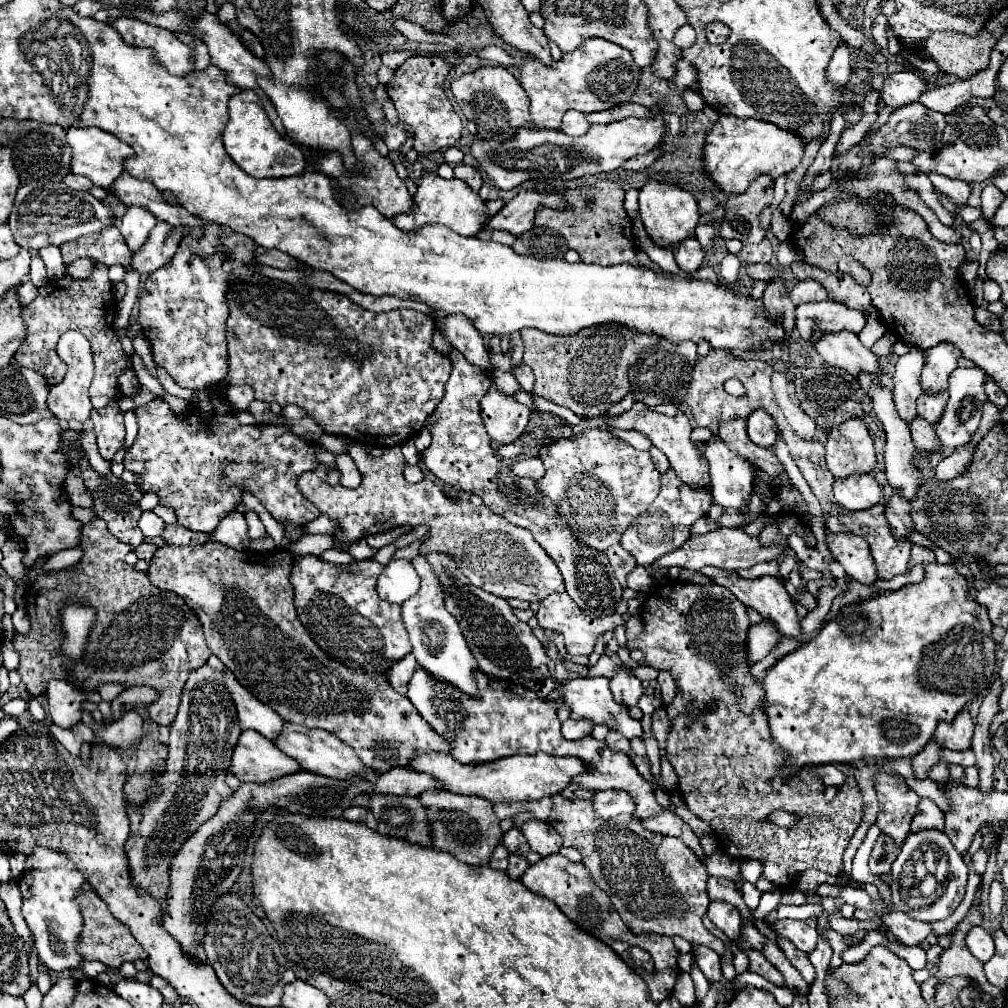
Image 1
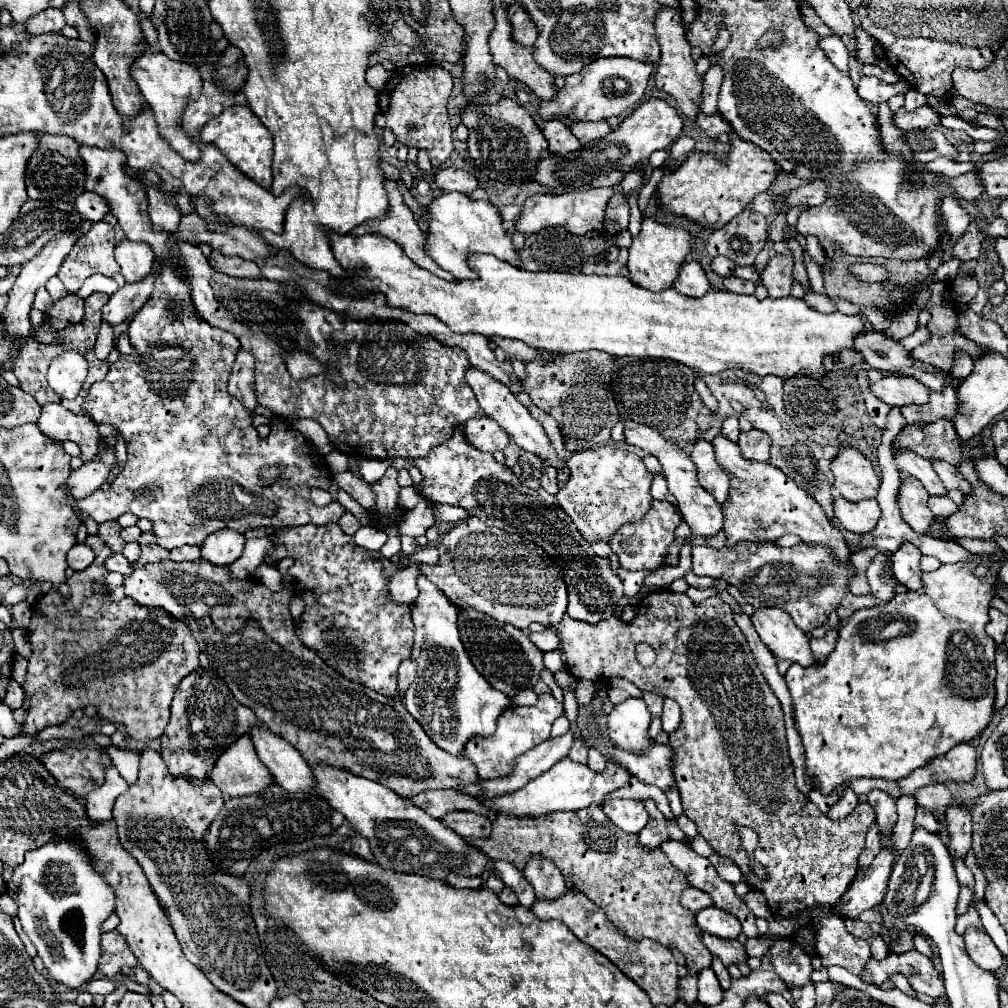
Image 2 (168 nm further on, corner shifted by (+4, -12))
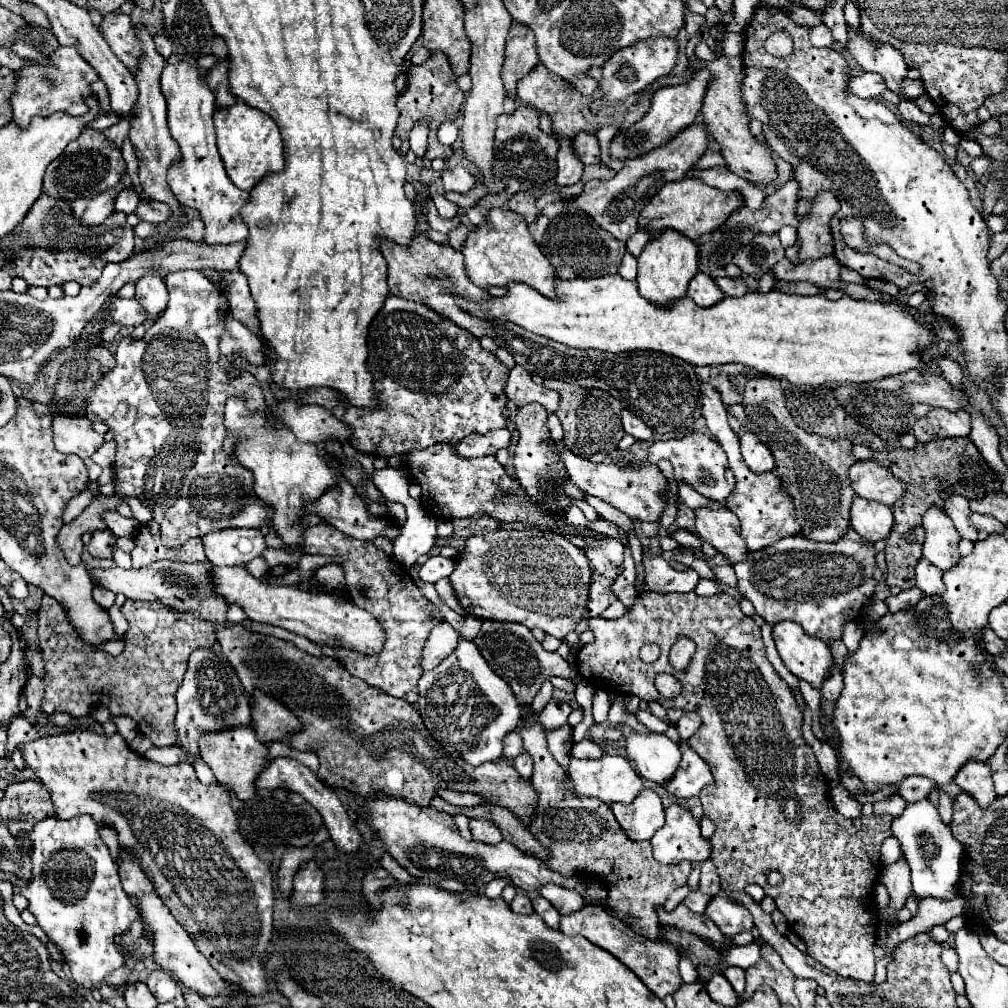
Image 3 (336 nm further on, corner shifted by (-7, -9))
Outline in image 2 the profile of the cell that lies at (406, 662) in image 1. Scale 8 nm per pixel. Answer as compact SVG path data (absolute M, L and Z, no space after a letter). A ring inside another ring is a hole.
M405 659L405 661L399 665L397 685L399 685L399 699L401 699L401 701L405 699L407 687L409 687L409 685L413 683L413 679L415 679L415 669L417 669L417 665L415 665L411 659Z

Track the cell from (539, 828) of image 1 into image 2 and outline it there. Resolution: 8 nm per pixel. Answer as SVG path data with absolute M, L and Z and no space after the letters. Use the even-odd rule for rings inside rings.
M529 859L523 873L525 873L527 881L533 885L537 897L557 899L567 889L561 871L557 871L557 867L551 859Z

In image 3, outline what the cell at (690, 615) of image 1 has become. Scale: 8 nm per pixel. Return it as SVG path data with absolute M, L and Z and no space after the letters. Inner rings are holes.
M642 592L636 596L636 602L634 606L622 616L622 618L616 618L616 620L604 620L604 618L592 618L588 622L588 628L594 630L594 642L590 644L584 644L582 650L576 654L576 668L578 672L582 674L584 680L590 680L588 684L592 684L596 690L608 690L608 692L618 692L618 694L632 694L638 696L640 700L658 700L658 692L654 688L654 676L660 674L660 672L668 672L672 676L676 676L680 682L682 682L682 694L676 696L674 700L664 700L660 698L660 704L668 704L670 708L684 708L684 710L694 710L700 718L702 718L702 728L688 740L688 746L692 750L696 750L696 754L702 756L702 760L708 762L710 766L710 772L714 776L714 784L704 788L700 792L700 800L702 800L702 808L704 808L704 814L716 824L716 832L714 836L710 838L712 842L712 862L716 864L716 872L718 876L722 878L722 888L728 890L728 892L742 892L748 884L758 884L762 886L762 890L766 892L766 896L770 896L776 904L776 908L786 916L788 924L790 926L796 926L798 924L798 930L796 934L804 940L806 944L806 954L812 956L814 960L818 960L822 966L834 970L836 974L844 976L844 978L856 978L856 980L862 980L862 982L872 982L874 980L874 964L876 964L876 958L874 958L874 944L876 944L876 930L878 930L878 922L880 918L872 914L872 908L870 908L870 892L872 892L872 886L878 882L880 878L880 872L882 872L882 862L880 862L880 844L884 838L892 836L890 832L890 824L892 824L892 816L876 816L876 814L870 814L870 816L864 816L864 818L846 818L842 816L834 806L832 802L826 802L826 796L828 796L828 782L826 782L826 776L822 774L818 762L816 762L816 756L812 752L812 748L804 742L804 736L802 736L802 712L794 700L794 694L792 690L788 688L788 684L776 674L776 670L772 668L772 664L768 662L766 658L766 650L764 650L764 642L762 642L762 636L760 636L760 626L752 620L752 618L746 618L742 612L740 612L740 606L738 602L728 596L728 594L716 594L716 596L698 596L694 592L688 592L688 594L678 594L678 592L672 592L672 594L658 594L658 592ZM678 636L688 636L696 642L696 652L690 660L690 664L684 668L684 670L674 670L670 664L668 664L668 652L670 652L670 646L676 642ZM648 642L654 642L660 646L660 656L654 664L644 664L640 658L638 658L638 646L644 646ZM768 872L780 872L782 874L782 884L780 886L770 886L768 880L766 880L766 874Z

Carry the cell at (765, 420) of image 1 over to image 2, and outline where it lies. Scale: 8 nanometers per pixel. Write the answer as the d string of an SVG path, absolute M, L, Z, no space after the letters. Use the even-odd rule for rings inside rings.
M751 429L747 433L741 433L737 441L741 453L745 459L751 461L769 461L769 449L771 449L771 439L757 429Z

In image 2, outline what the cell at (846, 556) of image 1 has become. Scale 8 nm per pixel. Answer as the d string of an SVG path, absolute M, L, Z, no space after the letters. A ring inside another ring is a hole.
M717 435L713 439L717 463L729 473L731 477L731 491L729 503L723 507L725 517L725 535L727 545L735 545L737 541L775 541L781 535L793 533L807 545L823 545L833 551L833 557L843 565L851 567L851 551L843 539L843 535L831 525L825 517L821 505L793 479L789 479L781 469L773 467L771 463L749 461L741 455L737 443L723 439Z

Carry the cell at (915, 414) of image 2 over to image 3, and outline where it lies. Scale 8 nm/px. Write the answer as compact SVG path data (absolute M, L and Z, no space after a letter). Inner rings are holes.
M934 408L928 416L920 418L912 432L918 442L930 442L938 438L950 438L950 436L968 436L970 434L970 414L960 412L948 412L944 408Z

